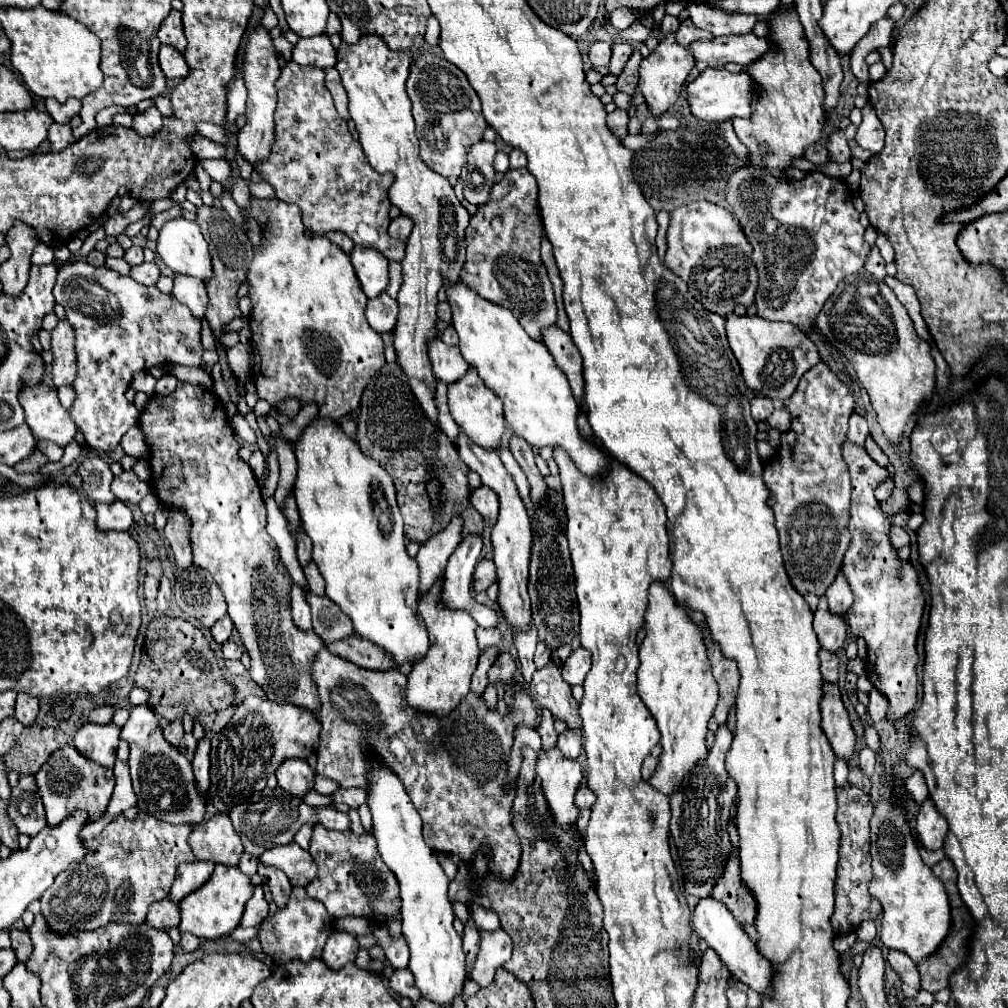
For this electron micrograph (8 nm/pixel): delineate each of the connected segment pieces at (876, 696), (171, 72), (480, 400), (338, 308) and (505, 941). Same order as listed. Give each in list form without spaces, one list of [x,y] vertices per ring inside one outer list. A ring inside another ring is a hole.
[[[871,691],[869,697],[871,697],[871,703],[869,703],[869,717],[871,717],[871,721],[877,723],[879,719],[887,719],[887,713],[889,713],[887,697],[883,697],[881,691]]]
[[[161,45],[159,65],[167,79],[183,79],[189,73],[189,65],[185,63],[183,55],[177,53],[177,49],[173,49],[171,45]]]
[[[469,367],[469,371],[459,381],[451,383],[447,397],[449,397],[449,409],[455,423],[461,429],[465,429],[467,437],[473,443],[481,447],[497,447],[501,443],[501,435],[505,433],[503,405],[501,405],[501,399],[481,381],[481,377],[477,375],[477,369]]]
[[[251,197],[251,205],[249,209],[241,209],[245,225],[247,225],[247,237],[253,243],[253,261],[249,265],[247,271],[247,283],[249,283],[249,297],[253,301],[253,309],[251,309],[251,317],[249,317],[249,327],[253,331],[251,337],[251,345],[253,345],[253,379],[255,379],[255,387],[259,393],[259,399],[265,399],[267,403],[277,403],[283,401],[287,397],[299,397],[303,403],[315,401],[319,403],[319,415],[321,417],[343,417],[349,411],[355,411],[359,407],[359,399],[361,393],[367,385],[367,381],[385,365],[385,357],[383,357],[383,339],[377,331],[373,331],[369,327],[369,323],[365,321],[365,305],[367,305],[367,297],[359,287],[355,269],[351,265],[351,259],[347,253],[341,253],[341,249],[337,245],[333,245],[325,235],[307,235],[307,227],[303,225],[301,219],[301,209],[297,205],[289,205],[281,199],[255,199]]]
[[[499,929],[499,931],[481,931],[481,951],[477,955],[475,967],[469,973],[469,979],[479,983],[481,987],[489,985],[493,981],[493,973],[497,967],[501,967],[513,951],[511,937]]]

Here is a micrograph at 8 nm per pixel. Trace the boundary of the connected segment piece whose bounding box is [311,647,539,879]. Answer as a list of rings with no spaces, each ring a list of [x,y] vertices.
[[[323,647],[315,661],[311,679],[317,685],[319,701],[321,701],[321,737],[317,747],[317,773],[335,781],[339,787],[365,787],[365,773],[369,769],[367,755],[373,749],[375,755],[383,759],[383,763],[397,773],[403,781],[417,813],[423,819],[423,837],[425,843],[437,851],[447,855],[459,855],[461,861],[471,861],[473,853],[483,845],[491,845],[491,863],[489,871],[499,873],[503,879],[511,879],[517,871],[521,849],[519,837],[511,825],[511,805],[515,787],[507,793],[503,791],[505,783],[505,765],[513,747],[513,729],[517,723],[533,727],[537,723],[539,711],[535,703],[525,695],[521,685],[515,685],[515,711],[507,715],[491,713],[483,701],[469,693],[461,705],[445,719],[435,719],[429,715],[417,715],[413,709],[407,707],[405,701],[405,685],[407,677],[397,669],[391,671],[369,671],[361,669],[339,655],[333,655],[327,647]]]

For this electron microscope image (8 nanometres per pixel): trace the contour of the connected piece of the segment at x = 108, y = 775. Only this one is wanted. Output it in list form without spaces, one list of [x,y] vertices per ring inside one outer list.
[[[73,747],[57,749],[37,771],[35,779],[49,825],[57,825],[57,821],[63,821],[69,813],[73,813],[73,809],[85,809],[87,813],[93,813],[93,821],[99,819],[105,813],[115,787],[115,777],[111,769],[93,765],[93,761],[85,761],[85,757],[81,757],[81,753],[77,753],[77,749]]]

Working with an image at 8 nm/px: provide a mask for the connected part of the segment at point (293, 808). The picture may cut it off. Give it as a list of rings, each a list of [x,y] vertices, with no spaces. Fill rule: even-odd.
[[[277,787],[277,789],[263,789],[261,793],[255,793],[255,797],[251,797],[251,801],[235,805],[231,809],[229,817],[231,817],[237,833],[243,839],[245,853],[255,855],[255,857],[259,857],[263,851],[275,847],[275,845],[291,843],[293,835],[297,833],[297,829],[305,821],[315,821],[315,823],[325,825],[327,829],[341,831],[341,833],[347,833],[349,825],[351,825],[347,813],[341,813],[341,811],[337,811],[333,807],[319,807],[319,809],[309,807],[299,797],[293,797],[293,795],[285,793],[281,787]]]

